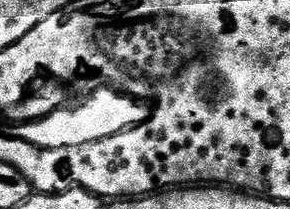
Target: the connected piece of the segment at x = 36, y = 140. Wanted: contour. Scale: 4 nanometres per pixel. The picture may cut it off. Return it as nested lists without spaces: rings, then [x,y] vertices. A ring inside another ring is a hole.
[[[94,81],[94,97],[84,105],[84,109],[76,113],[54,115],[52,119],[32,125],[20,131],[20,145],[36,145],[40,151],[48,153],[68,153],[74,149],[94,149],[94,145],[102,145],[106,141],[124,137],[128,133],[138,131],[138,121],[142,119],[142,127],[146,127],[146,111],[134,103],[118,99],[114,95],[104,93],[104,89]]]

